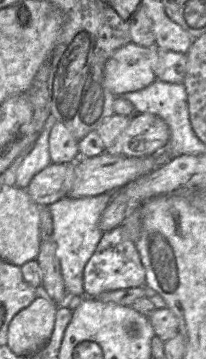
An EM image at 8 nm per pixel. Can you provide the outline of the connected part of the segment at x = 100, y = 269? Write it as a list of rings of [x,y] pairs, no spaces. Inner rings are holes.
[[[118,227],[103,232],[101,239],[85,265],[83,272],[84,293],[88,297],[97,297],[105,291],[144,286],[146,272],[141,263],[135,243],[128,237],[123,228]]]

